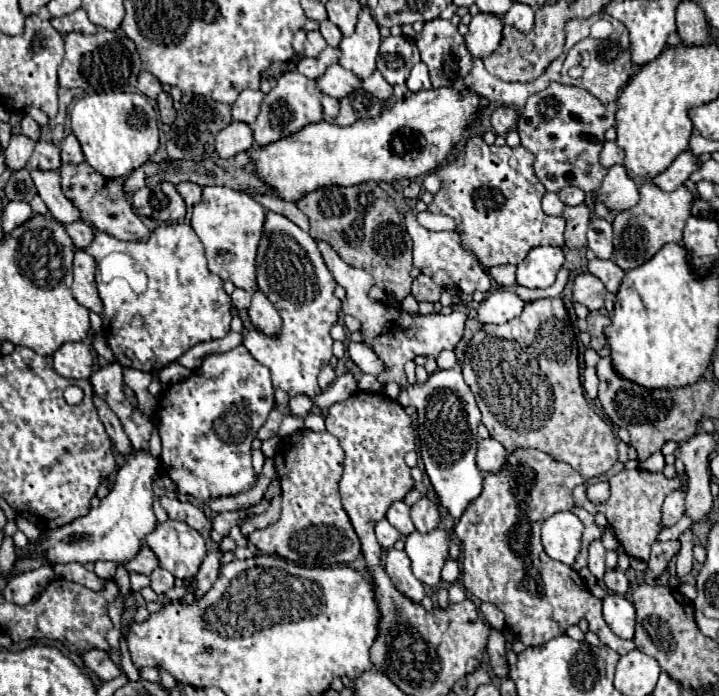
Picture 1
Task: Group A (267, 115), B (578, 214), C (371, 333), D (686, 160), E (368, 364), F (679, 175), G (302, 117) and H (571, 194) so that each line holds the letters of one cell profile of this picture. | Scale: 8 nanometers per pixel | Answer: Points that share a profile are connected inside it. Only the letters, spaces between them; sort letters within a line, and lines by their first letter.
A G
B
C
D F
E
H

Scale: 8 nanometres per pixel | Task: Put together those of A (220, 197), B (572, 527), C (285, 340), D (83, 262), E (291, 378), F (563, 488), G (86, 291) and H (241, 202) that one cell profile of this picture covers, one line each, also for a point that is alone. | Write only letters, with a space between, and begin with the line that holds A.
A H
B
C E
D G
F

